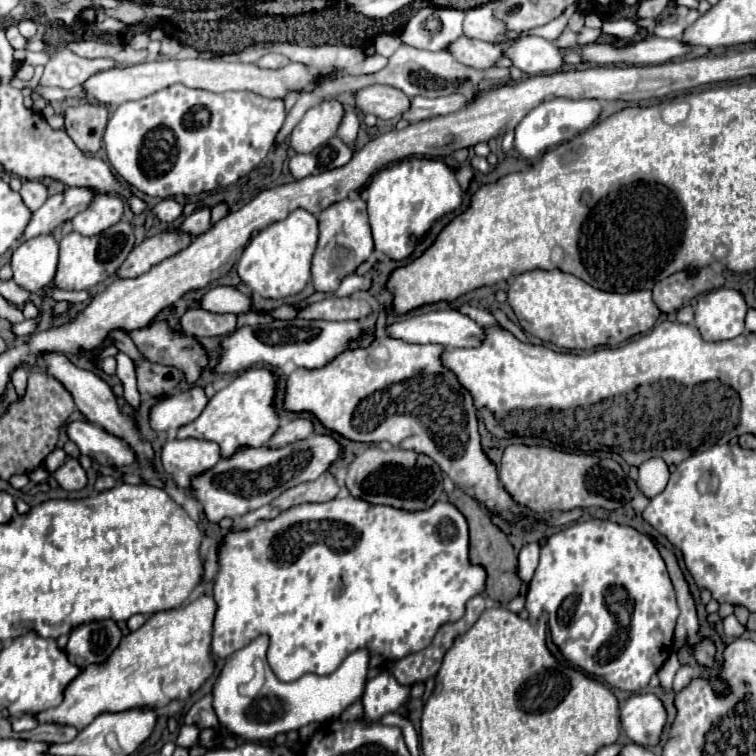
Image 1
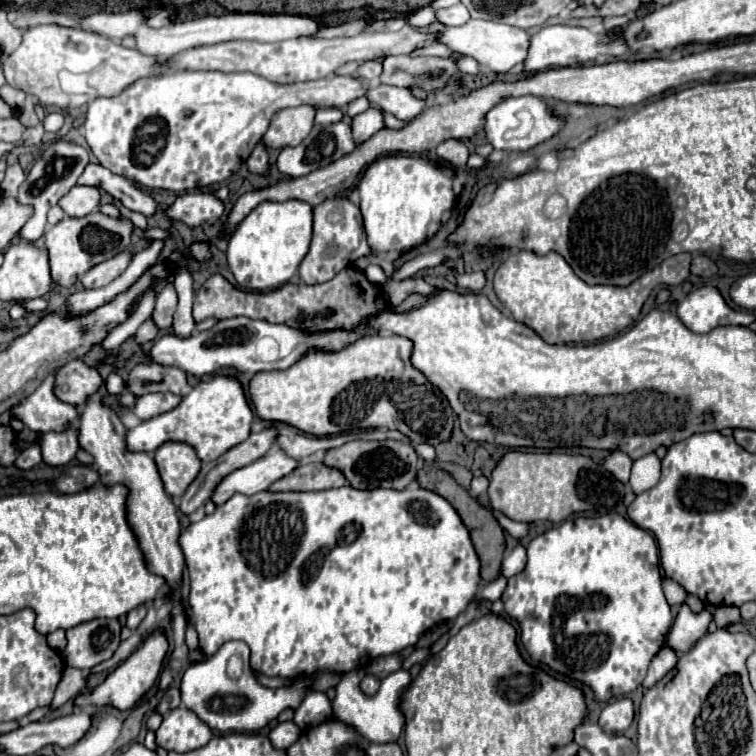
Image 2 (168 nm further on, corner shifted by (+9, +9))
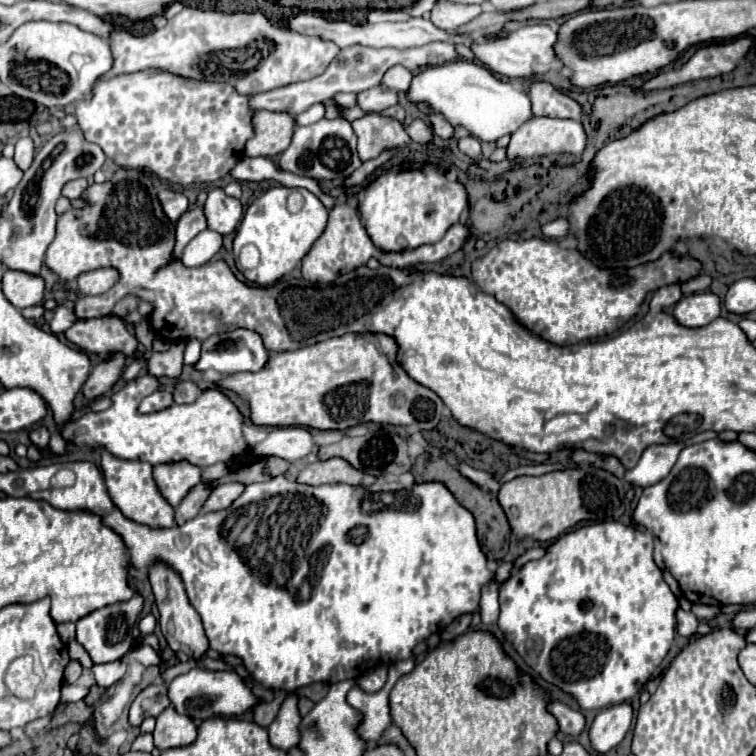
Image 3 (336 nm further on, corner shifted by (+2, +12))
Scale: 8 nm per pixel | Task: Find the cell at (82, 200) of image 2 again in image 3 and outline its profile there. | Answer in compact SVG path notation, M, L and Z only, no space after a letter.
M78 178L78 180L72 180L64 186L62 194L68 198L68 200L82 200L84 192L88 188L88 180L86 178Z

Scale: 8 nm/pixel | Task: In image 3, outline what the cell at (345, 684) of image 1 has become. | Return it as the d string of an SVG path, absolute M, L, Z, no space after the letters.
M202 666L192 668L188 674L176 676L168 684L168 696L172 700L172 706L184 714L190 716L196 722L204 722L212 716L242 716L248 710L252 710L256 704L260 704L260 698L244 684L244 680L234 670L206 670Z

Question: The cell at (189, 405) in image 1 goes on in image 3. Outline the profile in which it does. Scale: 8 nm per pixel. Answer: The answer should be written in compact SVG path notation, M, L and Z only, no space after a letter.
M156 390L156 392L152 392L150 396L146 396L140 402L140 412L144 412L144 414L158 412L158 410L164 410L164 408L168 408L172 404L174 404L172 392L168 392L168 390Z

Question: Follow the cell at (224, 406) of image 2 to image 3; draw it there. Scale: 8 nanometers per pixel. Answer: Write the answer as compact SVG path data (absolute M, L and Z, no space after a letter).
M154 376L134 378L112 396L112 406L108 410L88 412L78 420L68 422L62 430L64 440L86 446L106 446L118 458L144 460L152 466L188 460L200 468L206 468L216 462L226 462L248 448L242 434L244 416L222 390L206 388L192 404L172 404L168 410L140 414L138 404L156 388L158 380Z

